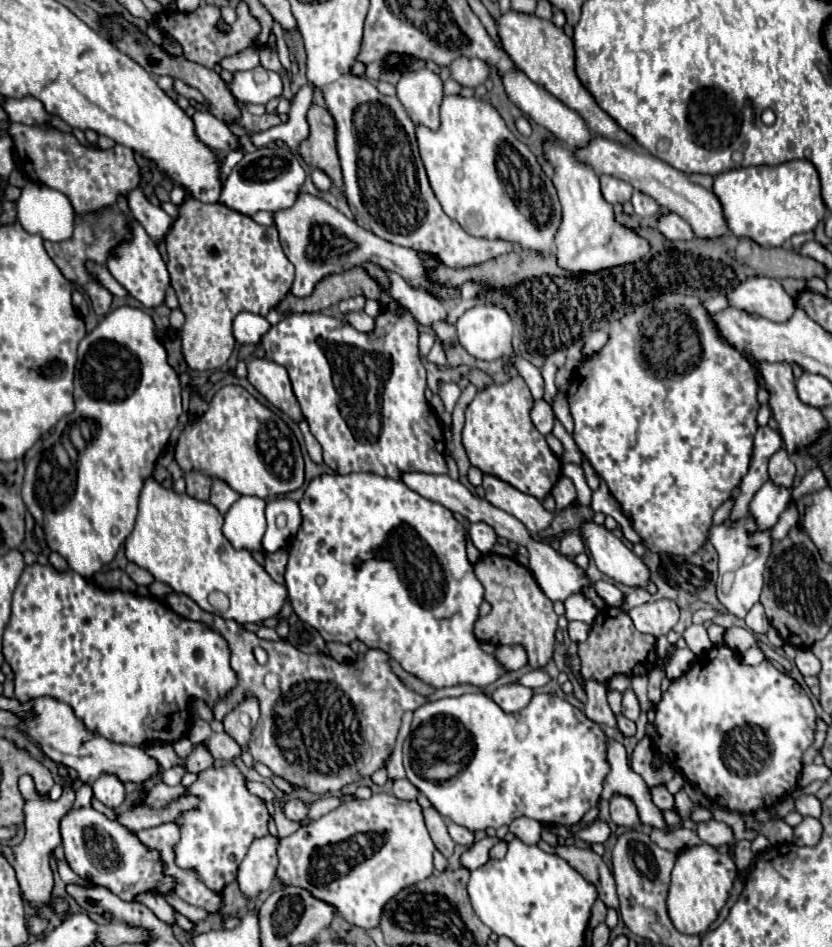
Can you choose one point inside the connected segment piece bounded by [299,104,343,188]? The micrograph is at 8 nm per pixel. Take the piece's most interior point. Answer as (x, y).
(319, 150)

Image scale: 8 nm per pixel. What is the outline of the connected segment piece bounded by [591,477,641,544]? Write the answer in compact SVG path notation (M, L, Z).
M601 477L600 479L601 484L599 488L593 492L593 504L591 504L591 508L593 508L595 512L603 512L603 514L607 514L607 516L613 516L613 518L617 520L617 524L621 526L623 536L625 536L629 542L633 542L633 544L635 544L635 542L641 542L641 538L637 536L637 532L635 532L635 530L631 532L631 522L623 516L617 500L609 494L604 480L602 480Z

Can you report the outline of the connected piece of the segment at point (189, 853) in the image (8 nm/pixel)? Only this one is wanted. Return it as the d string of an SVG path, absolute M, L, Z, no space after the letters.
M235 764L201 772L199 780L187 790L199 796L201 804L177 818L181 840L175 846L175 862L181 868L195 868L209 888L223 890L237 878L239 862L245 858L251 842L267 834L269 812L261 798L247 792L245 778Z

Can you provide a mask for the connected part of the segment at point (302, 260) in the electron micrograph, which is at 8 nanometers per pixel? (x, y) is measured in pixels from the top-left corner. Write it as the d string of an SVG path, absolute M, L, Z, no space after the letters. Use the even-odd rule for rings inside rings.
M301 192L297 202L291 208L275 212L275 226L279 230L279 240L281 240L283 252L295 266L295 282L291 288L293 296L305 298L305 296L309 296L309 292L313 292L315 284L321 282L325 276L345 272L349 268L361 266L363 262L375 262L375 264L383 266L385 270L397 272L409 286L423 288L427 292L435 292L441 300L459 296L455 288L445 288L445 286L439 286L437 282L429 280L429 270L425 268L425 264L421 262L421 258L417 256L415 250L401 248L397 244L389 244L387 240L381 240L373 232L369 232L369 230L361 228L359 224L355 224L353 220L345 218L337 208L333 208L331 204L327 204L325 200L321 200L317 196Z

